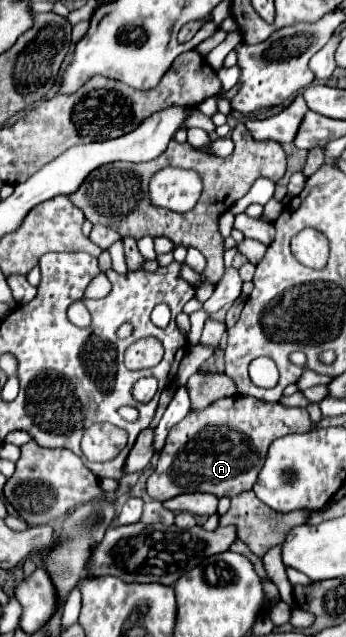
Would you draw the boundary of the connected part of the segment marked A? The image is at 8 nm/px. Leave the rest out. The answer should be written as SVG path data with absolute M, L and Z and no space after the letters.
M245 395L219 399L207 409L189 413L183 421L173 425L165 449L159 453L157 469L147 479L147 493L157 501L195 491L215 497L235 497L255 485L271 441L289 433L307 433L309 429L311 421L307 409L283 407L281 403Z

